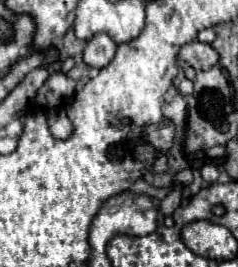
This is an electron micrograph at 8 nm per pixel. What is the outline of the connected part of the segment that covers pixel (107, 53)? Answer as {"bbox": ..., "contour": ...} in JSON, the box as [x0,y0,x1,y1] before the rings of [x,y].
{"bbox":[83,34,117,68],"contour":[[[95,34],[91,40],[87,40],[87,46],[83,50],[83,60],[91,68],[103,68],[113,60],[115,50],[117,44],[107,34]]]}

